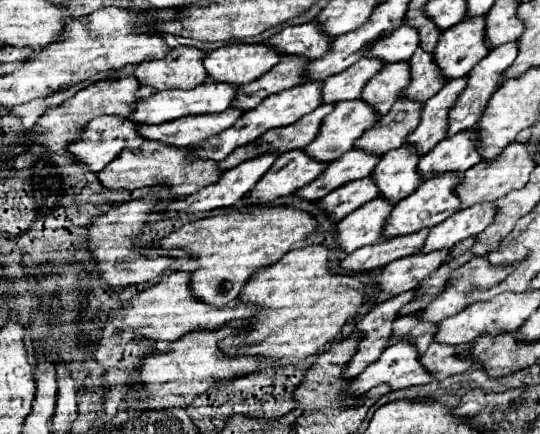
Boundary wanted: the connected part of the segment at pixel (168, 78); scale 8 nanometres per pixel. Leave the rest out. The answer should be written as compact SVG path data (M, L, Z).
M177 46L161 60L145 60L137 66L135 76L141 84L149 84L155 90L169 90L169 88L195 88L197 84L205 82L209 74L205 72L203 58L205 50Z

